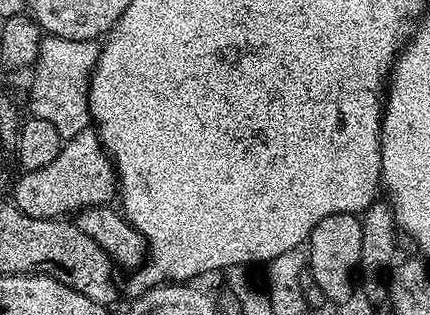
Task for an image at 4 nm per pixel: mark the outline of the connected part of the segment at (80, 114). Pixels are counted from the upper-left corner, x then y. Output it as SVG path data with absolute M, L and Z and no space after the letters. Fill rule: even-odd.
M53 35L42 37L37 61L31 72L28 113L34 118L50 121L64 141L69 141L90 127L90 80L100 54L101 46L96 39L73 41Z

